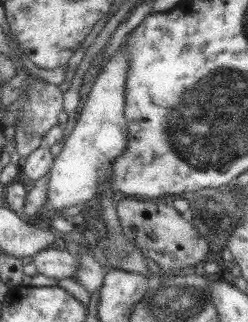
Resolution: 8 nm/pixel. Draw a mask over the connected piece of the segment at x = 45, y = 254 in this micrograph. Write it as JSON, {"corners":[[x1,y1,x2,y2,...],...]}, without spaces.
{"corners":[[60,246,40,249,32,257,32,263,38,273,55,280,71,278,79,267,78,259]]}

